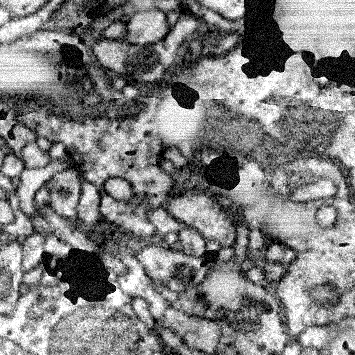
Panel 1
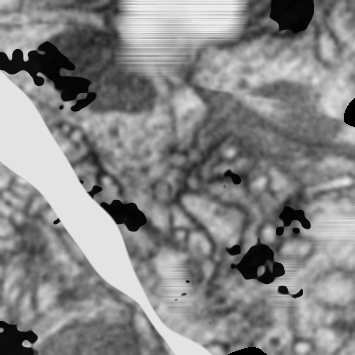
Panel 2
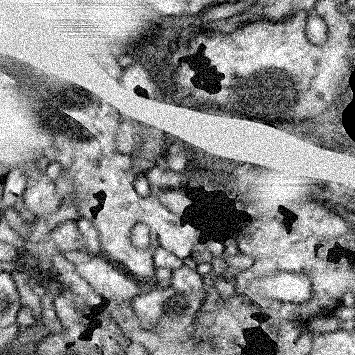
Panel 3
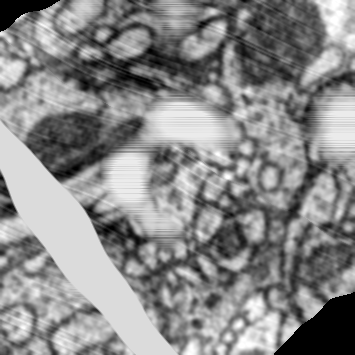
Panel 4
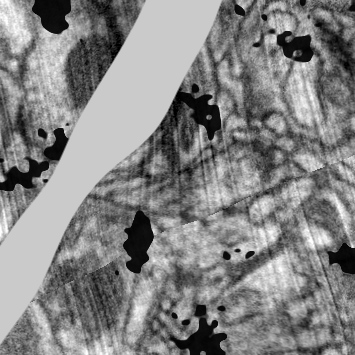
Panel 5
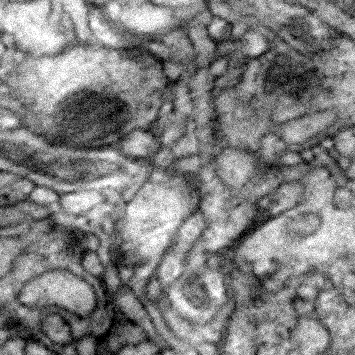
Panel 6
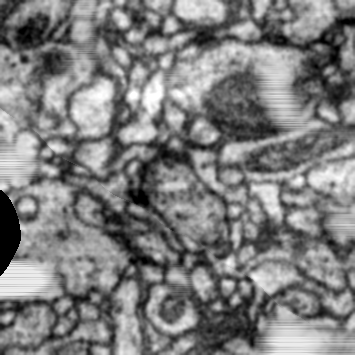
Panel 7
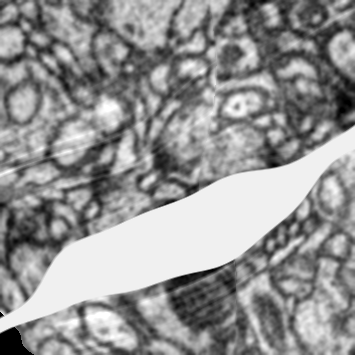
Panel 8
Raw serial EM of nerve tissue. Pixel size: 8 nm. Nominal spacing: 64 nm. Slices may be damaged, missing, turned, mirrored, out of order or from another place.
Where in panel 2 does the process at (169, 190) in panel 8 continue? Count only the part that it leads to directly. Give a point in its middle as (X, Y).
(228, 149)

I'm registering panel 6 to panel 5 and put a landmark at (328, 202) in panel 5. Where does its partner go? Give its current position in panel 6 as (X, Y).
(182, 293)

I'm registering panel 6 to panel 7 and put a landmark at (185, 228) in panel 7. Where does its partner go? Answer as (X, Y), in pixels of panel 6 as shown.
(153, 238)

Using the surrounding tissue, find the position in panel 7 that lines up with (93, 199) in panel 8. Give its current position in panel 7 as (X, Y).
(158, 73)

